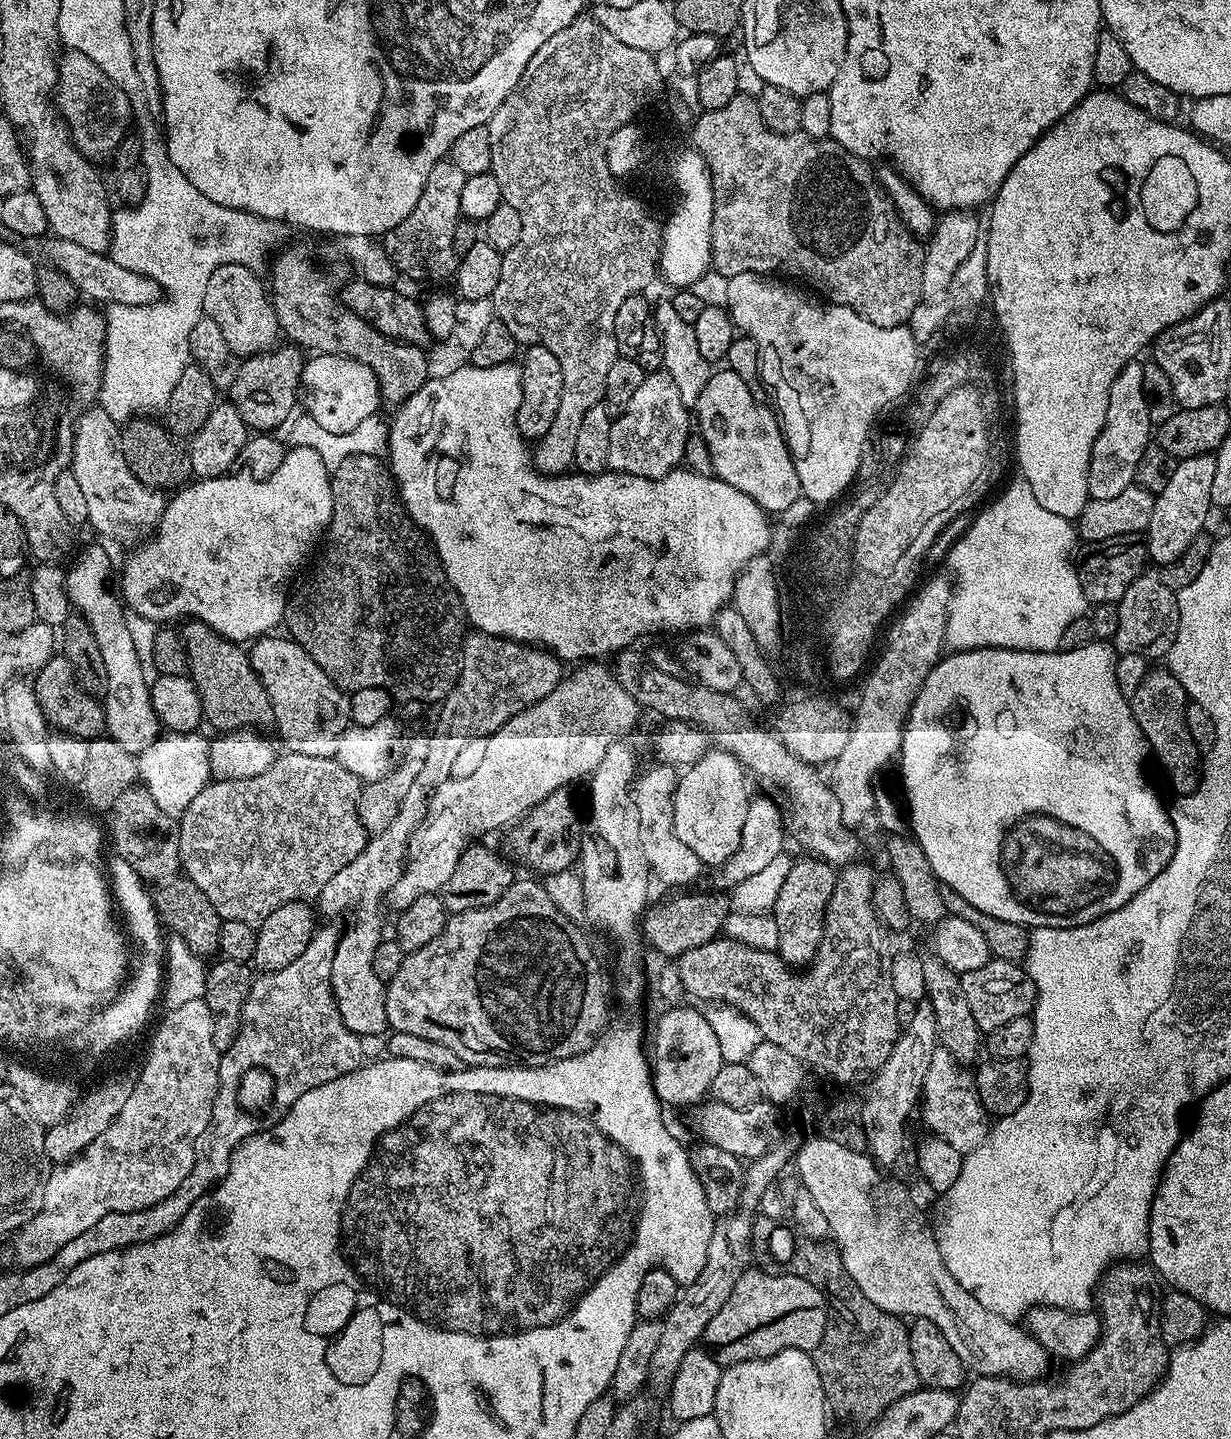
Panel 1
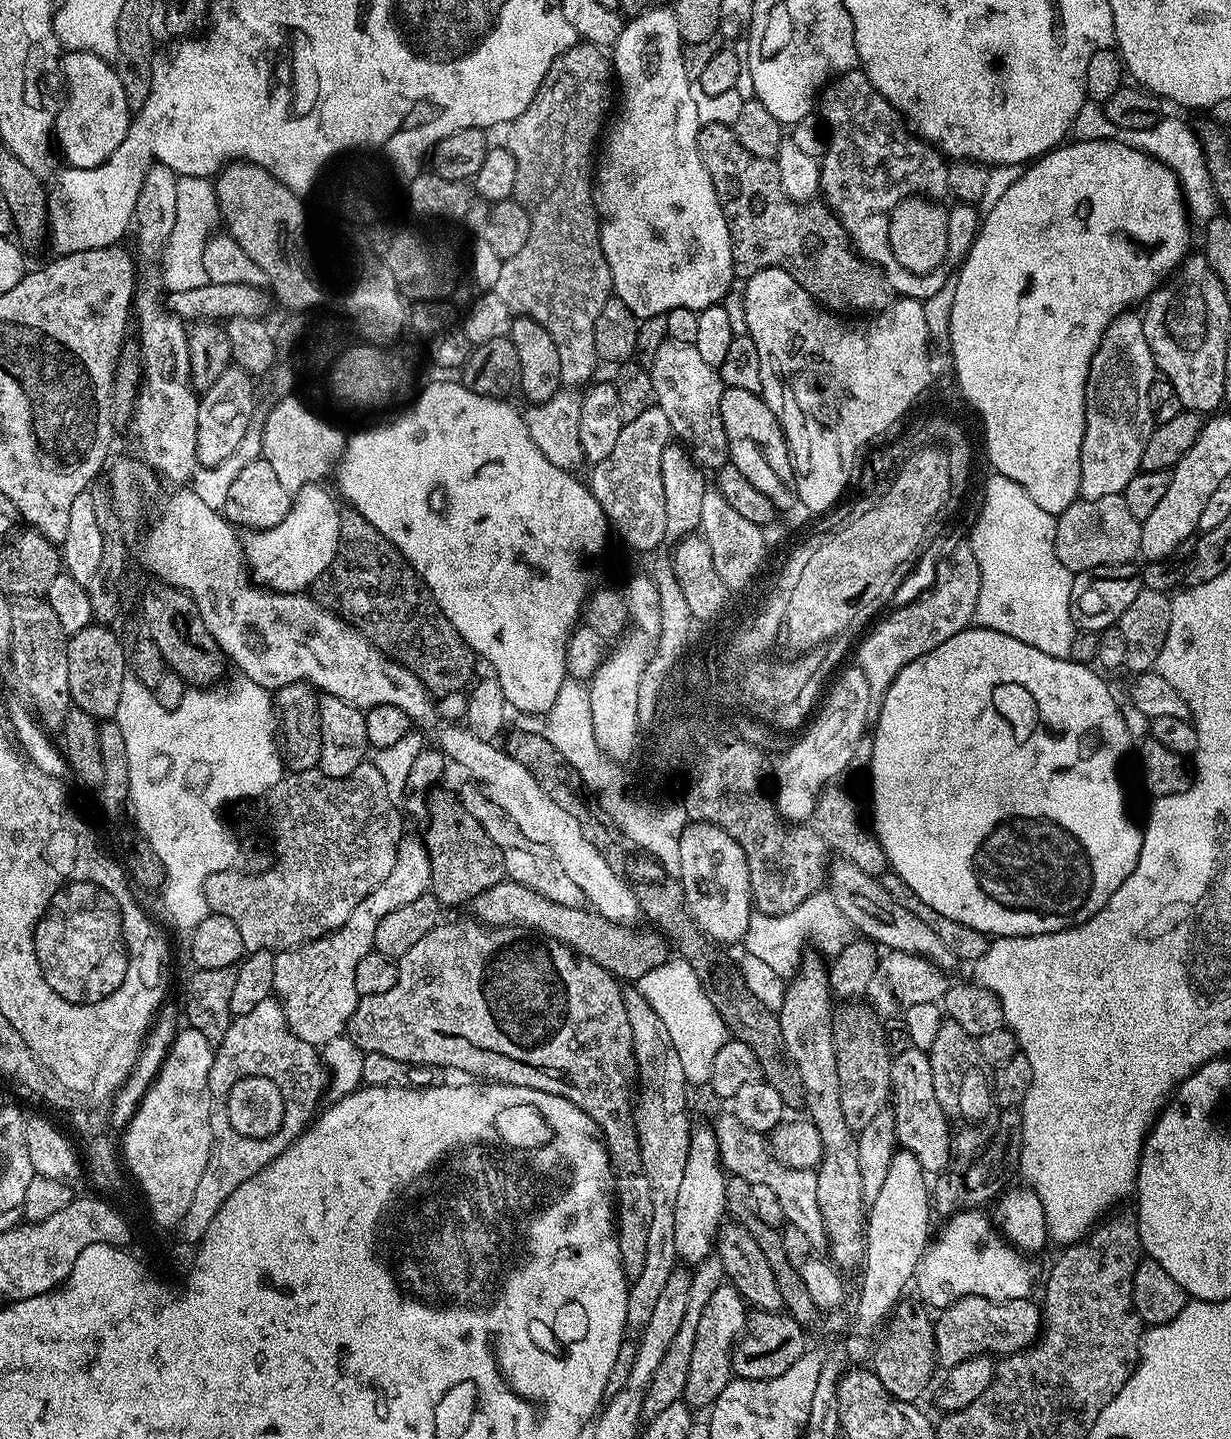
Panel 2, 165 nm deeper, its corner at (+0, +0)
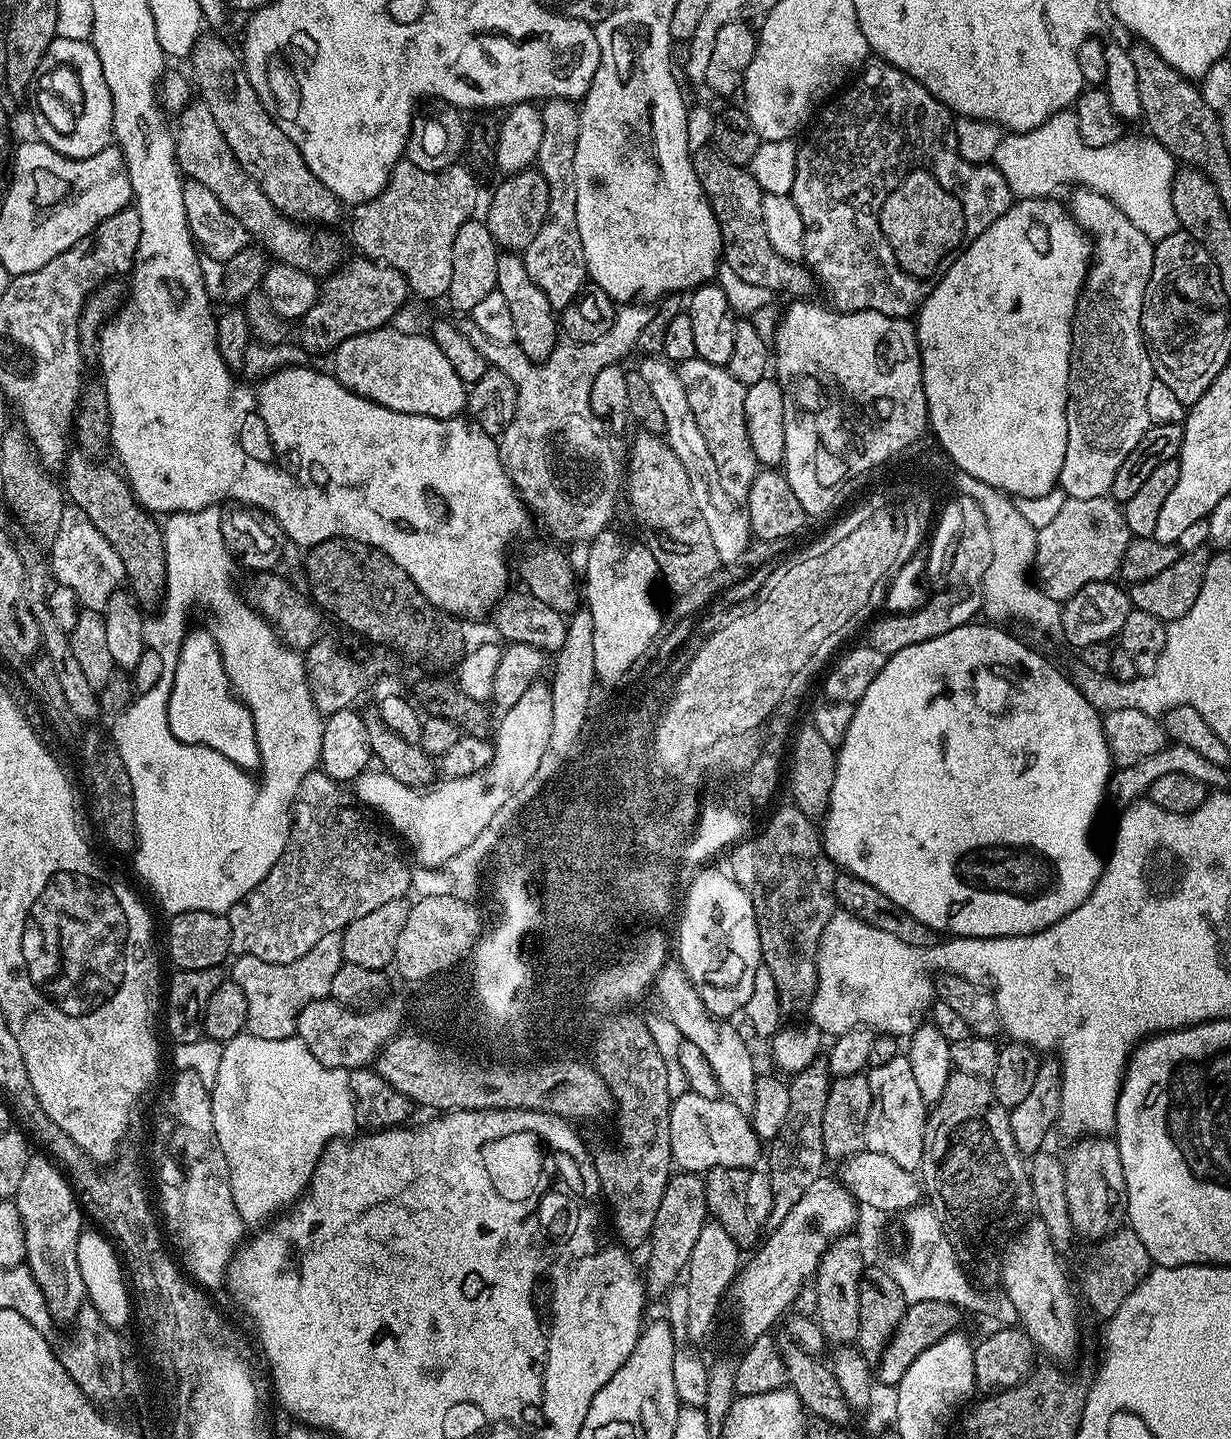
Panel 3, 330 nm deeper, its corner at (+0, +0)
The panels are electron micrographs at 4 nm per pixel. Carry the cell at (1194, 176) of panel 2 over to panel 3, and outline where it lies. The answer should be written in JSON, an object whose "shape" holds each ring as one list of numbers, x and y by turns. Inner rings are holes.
{"shape":[[1065,110,1054,114,1042,126,1025,132,1008,132,1001,135,998,150,991,163,1013,186,1032,184,1031,195,1048,198,1055,188,1063,184,1092,188,1098,194,1108,196,1146,238,1153,242,1170,238,1181,231,1178,214,1174,214,1172,179,1178,171,1178,161,1158,141,1145,138,1140,148,1136,144,1117,142,1110,146,1086,146,1082,134,1078,134,1075,111]]}

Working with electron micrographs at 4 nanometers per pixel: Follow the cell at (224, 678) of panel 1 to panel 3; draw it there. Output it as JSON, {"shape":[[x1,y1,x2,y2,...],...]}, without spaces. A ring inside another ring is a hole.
{"shape":[[71,453,66,460,64,489,69,501,86,511,86,516,98,527,122,559,125,581,133,599,146,610,163,599,166,564,165,542,161,525,136,501,127,479,117,470,83,453]]}

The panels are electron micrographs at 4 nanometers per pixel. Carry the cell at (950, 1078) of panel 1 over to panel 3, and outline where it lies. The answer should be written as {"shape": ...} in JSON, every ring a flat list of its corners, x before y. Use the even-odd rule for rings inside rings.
{"shape":[[901,1054,890,1058,890,1062,871,1069,867,1073,867,1078,870,1082,872,1105,864,1127,865,1149,886,1154,886,1158,894,1158,894,1162,898,1162,898,1166,903,1168,919,1169,920,1159,924,1153,926,1106,922,1102,918,1082,914,1082,914,1074,910,1071,907,1055]]}

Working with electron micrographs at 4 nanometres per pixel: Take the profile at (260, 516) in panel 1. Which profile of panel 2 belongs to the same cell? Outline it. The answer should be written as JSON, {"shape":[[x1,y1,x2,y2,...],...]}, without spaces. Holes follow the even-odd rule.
{"shape":[[316,482,302,486,294,493,290,510,278,526,262,528,243,537,242,547,246,557,246,567,255,583,267,586,273,592,307,593,318,577,328,569,330,562,334,562,334,554,338,550,341,509,336,508,337,497,331,491,328,493,326,489,320,487,324,486]]}

